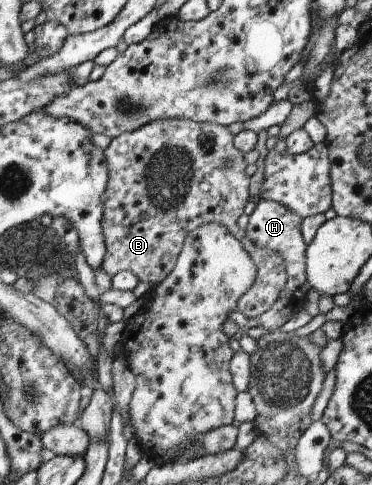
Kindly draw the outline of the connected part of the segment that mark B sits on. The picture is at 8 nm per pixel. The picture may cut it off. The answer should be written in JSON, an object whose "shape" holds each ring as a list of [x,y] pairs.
{"shape":[[[173,118],[164,120],[155,120],[150,124],[144,125],[141,129],[134,131],[133,133],[126,133],[122,136],[116,137],[110,142],[110,145],[105,149],[105,157],[108,159],[109,169],[109,184],[104,196],[104,235],[106,253],[101,269],[110,277],[117,276],[119,272],[130,271],[136,275],[139,283],[144,284],[160,284],[173,270],[175,269],[178,261],[178,257],[184,249],[184,242],[186,237],[190,236],[194,230],[200,228],[203,224],[218,223],[225,227],[231,235],[234,235],[238,241],[241,241],[241,245],[244,250],[250,255],[253,263],[258,261],[258,285],[251,286],[248,291],[243,293],[238,299],[236,307],[238,312],[244,314],[249,318],[258,318],[263,315],[272,305],[278,300],[280,291],[286,287],[287,271],[285,262],[282,257],[275,253],[274,250],[268,248],[258,247],[254,245],[252,240],[246,237],[246,230],[240,229],[239,225],[236,225],[238,217],[244,213],[244,207],[246,207],[246,201],[248,201],[248,183],[250,179],[244,175],[244,167],[246,163],[242,161],[242,153],[237,149],[236,145],[232,145],[232,139],[235,139],[233,133],[226,126],[219,125],[213,122],[194,122],[185,118]]]}

